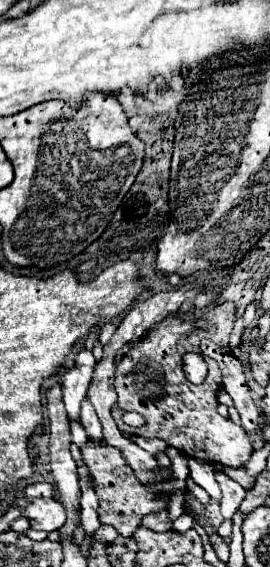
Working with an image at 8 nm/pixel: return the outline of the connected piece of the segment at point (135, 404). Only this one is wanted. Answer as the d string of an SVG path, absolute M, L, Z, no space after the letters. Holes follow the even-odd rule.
M213 302L205 308L191 308L187 312L169 314L163 322L159 322L159 326L153 326L147 332L145 340L135 342L129 348L129 352L121 358L121 362L117 364L117 372L115 372L115 390L119 394L119 400L113 406L111 414L113 414L115 424L119 426L119 430L131 432L131 434L143 436L143 438L159 438L159 440L167 442L167 446L173 446L179 452L183 452L185 456L199 458L199 460L205 460L209 464L223 464L223 466L235 466L235 468L243 466L251 458L253 448L251 448L251 442L249 442L245 430L239 424L235 424L231 418L223 418L217 412L217 392L221 388L219 364L213 358L203 356L203 360L209 366L209 372L207 372L205 382L195 386L187 380L187 376L183 372L183 362L181 362L183 354L187 354L187 352L201 354L199 340L203 340L203 338L209 338L219 348L227 348L229 346L229 334L233 330L233 322L235 322L235 304L233 302ZM127 410L141 414L145 418L145 426L141 426L141 428L127 426L123 422L123 414Z

